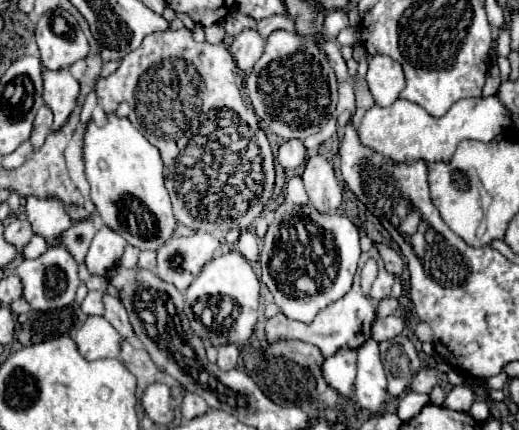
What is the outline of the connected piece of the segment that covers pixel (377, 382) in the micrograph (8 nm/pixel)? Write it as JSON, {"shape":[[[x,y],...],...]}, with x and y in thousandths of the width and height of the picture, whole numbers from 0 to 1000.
{"shape":[[[723,791],[703,795],[688,814],[688,879],[684,879],[684,926],[692,949],[715,963],[738,963],[746,953],[750,912],[742,865],[730,837],[730,805]]]}

